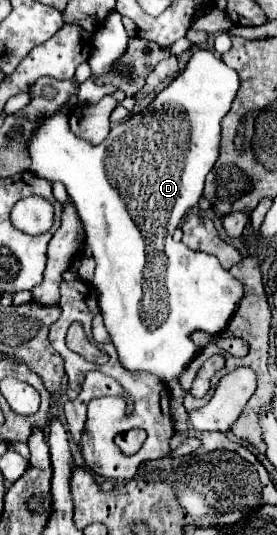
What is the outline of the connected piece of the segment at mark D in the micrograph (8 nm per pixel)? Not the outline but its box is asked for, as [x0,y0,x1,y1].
[30,49,242,383]

